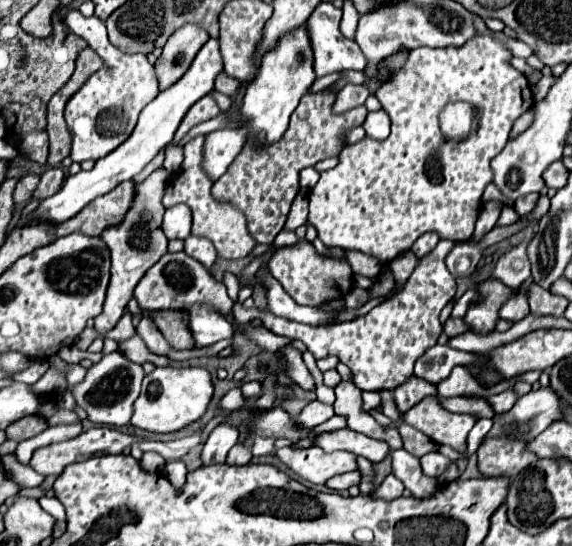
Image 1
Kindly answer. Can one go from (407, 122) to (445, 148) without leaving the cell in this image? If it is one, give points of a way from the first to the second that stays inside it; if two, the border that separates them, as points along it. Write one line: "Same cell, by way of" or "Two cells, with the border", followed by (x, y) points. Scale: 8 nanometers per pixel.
Same cell, by way of (419, 147)

